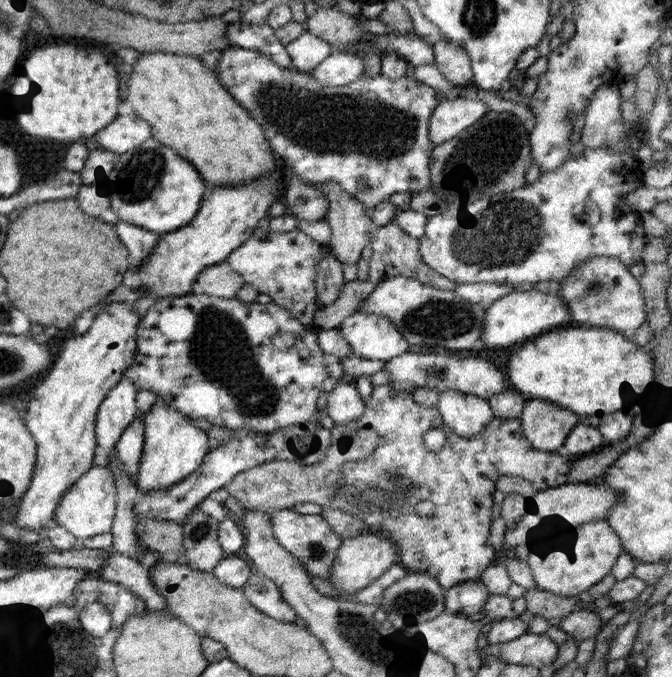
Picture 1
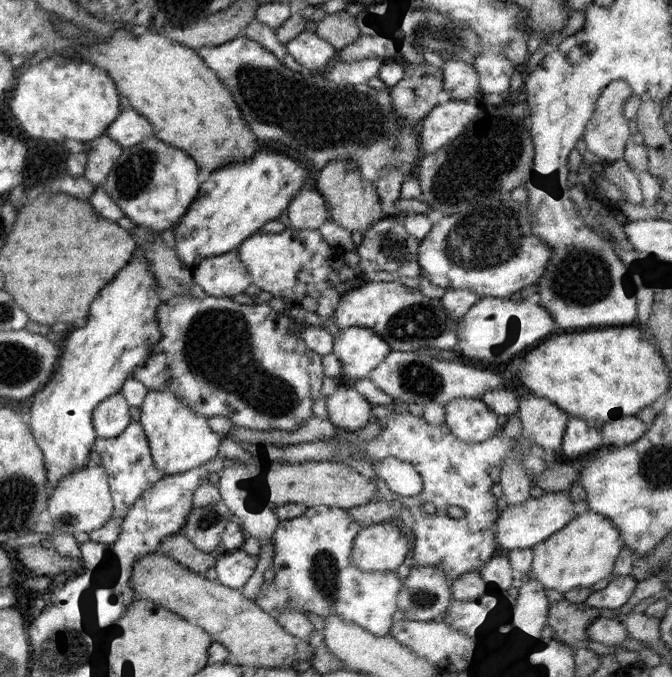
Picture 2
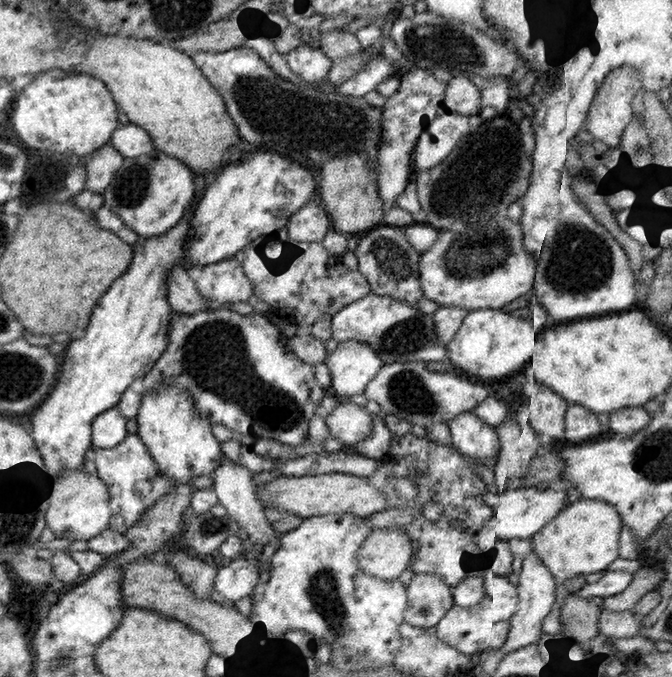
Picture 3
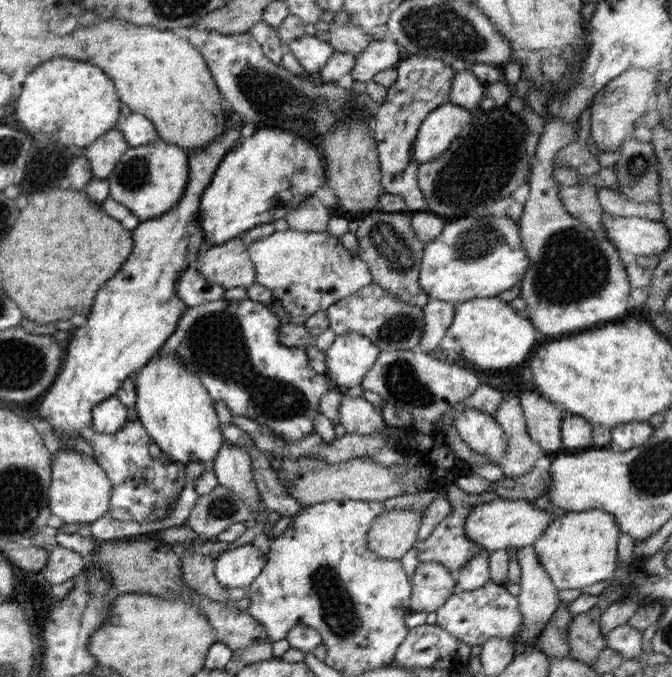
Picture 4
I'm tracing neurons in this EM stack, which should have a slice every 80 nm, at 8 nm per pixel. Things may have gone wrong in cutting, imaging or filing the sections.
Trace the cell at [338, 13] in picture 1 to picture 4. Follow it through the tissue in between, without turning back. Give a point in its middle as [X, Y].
[346, 38]

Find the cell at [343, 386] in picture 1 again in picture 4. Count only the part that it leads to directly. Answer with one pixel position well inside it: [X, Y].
[357, 416]

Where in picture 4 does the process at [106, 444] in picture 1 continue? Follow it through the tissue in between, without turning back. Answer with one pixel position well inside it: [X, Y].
[111, 415]

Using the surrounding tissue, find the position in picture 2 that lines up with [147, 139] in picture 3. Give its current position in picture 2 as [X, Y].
[149, 127]

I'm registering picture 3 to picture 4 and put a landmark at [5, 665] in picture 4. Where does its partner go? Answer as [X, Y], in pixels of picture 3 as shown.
[3, 676]

